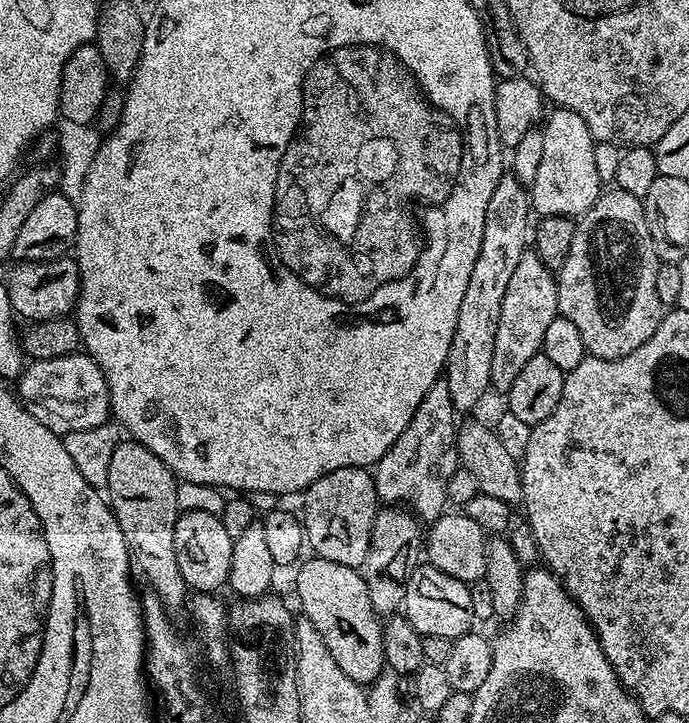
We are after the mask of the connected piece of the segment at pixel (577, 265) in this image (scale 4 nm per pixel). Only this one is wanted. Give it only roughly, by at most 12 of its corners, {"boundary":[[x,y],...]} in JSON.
{"boundary":[[641,197],[579,217],[556,276],[585,353],[617,360],[658,330],[662,261]]}

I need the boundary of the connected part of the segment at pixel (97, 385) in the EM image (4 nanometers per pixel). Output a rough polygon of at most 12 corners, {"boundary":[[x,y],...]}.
{"boundary":[[83,351],[32,360],[18,399],[61,438],[109,423],[102,370]]}

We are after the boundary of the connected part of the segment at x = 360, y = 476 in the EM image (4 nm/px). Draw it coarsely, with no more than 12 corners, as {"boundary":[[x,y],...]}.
{"boundary":[[364,466],[303,489],[315,555],[359,569],[378,511]]}

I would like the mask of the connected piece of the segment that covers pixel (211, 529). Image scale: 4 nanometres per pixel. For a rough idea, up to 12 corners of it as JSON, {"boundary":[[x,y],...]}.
{"boundary":[[181,511],[178,570],[196,594],[227,585],[234,537],[219,515]]}

